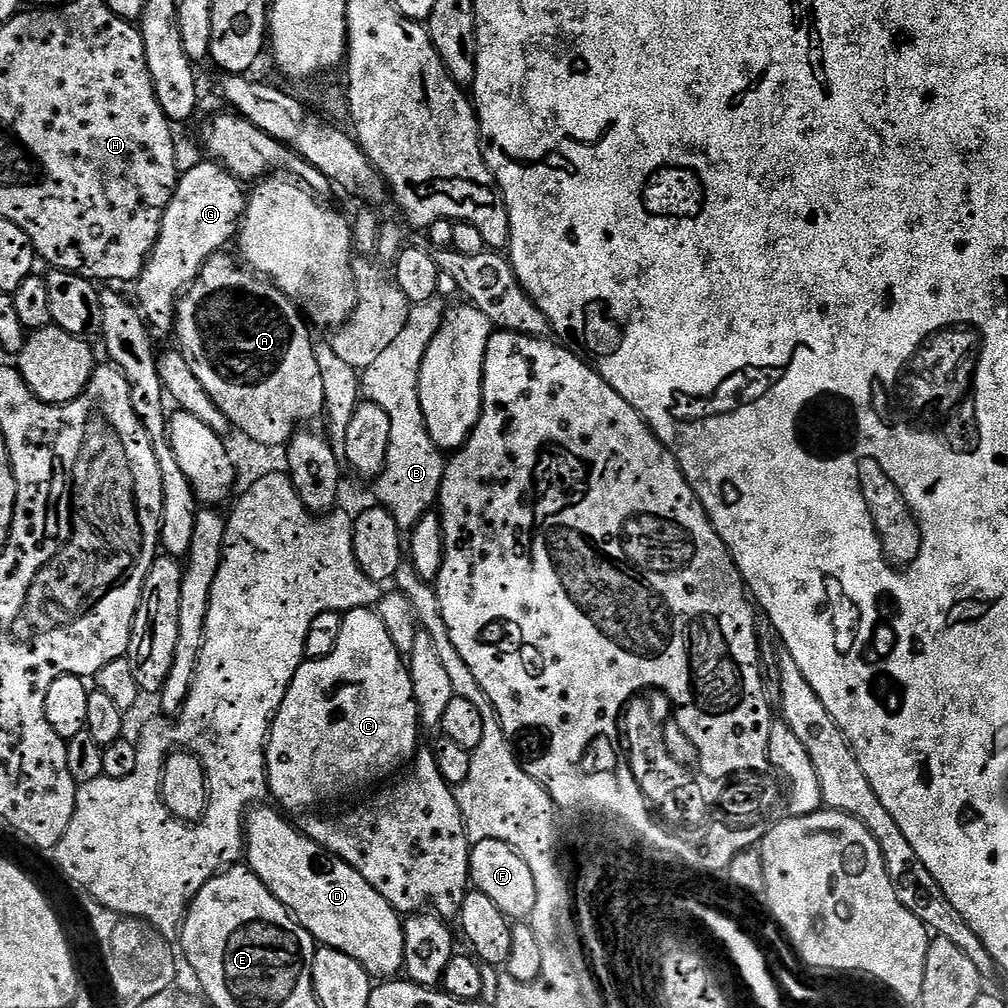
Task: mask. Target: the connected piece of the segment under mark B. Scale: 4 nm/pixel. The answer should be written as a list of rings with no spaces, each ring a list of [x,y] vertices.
[[[437,298],[411,305],[402,334],[398,334],[398,338],[390,342],[390,347],[362,372],[367,399],[390,414],[390,450],[382,474],[374,481],[376,496],[380,499],[377,501],[379,507],[396,519],[402,530],[415,528],[422,517],[429,515],[431,508],[428,507],[439,501],[444,477],[446,456],[434,438],[430,438],[430,430],[426,430],[420,401],[422,362],[426,350],[430,350],[430,342],[434,342],[434,334],[438,334],[444,321],[446,305],[443,303],[443,299]]]

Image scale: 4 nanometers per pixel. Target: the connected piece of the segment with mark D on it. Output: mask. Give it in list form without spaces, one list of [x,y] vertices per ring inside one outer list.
[[[253,807],[246,817],[247,867],[270,889],[274,898],[278,898],[278,902],[287,906],[299,924],[316,939],[317,945],[350,954],[350,958],[354,958],[354,962],[362,965],[373,978],[395,977],[404,966],[404,920],[401,913],[392,908],[390,902],[386,902],[386,898],[382,898],[382,894],[378,894],[378,890],[354,870],[354,866],[305,836],[293,821],[291,824],[284,817],[287,815],[283,811],[264,807]]]

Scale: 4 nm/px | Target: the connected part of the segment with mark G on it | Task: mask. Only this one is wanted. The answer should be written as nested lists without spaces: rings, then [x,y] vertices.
[[[207,163],[190,169],[185,176],[183,173],[177,179],[176,192],[164,211],[160,236],[148,256],[148,265],[134,284],[138,307],[144,313],[145,320],[157,333],[173,331],[176,305],[180,303],[181,296],[195,284],[206,261],[221,250],[227,249],[224,247],[231,240],[233,243],[238,225],[244,219],[245,185],[223,164]]]

